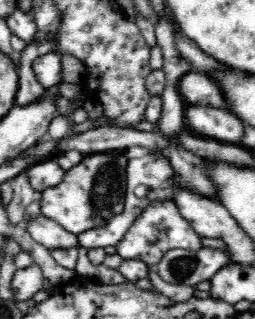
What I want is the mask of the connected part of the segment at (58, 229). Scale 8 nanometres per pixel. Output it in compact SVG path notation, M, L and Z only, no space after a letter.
M34 216L27 226L23 226L32 239L50 251L55 249L79 248L77 234L67 232L59 223L43 216Z

